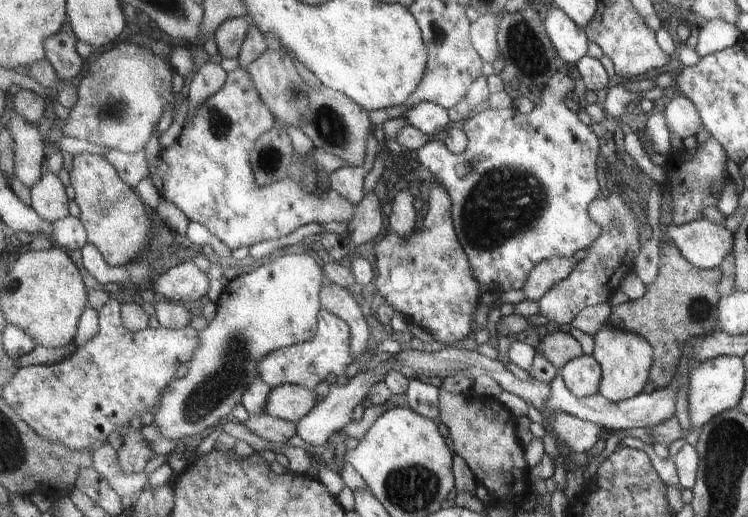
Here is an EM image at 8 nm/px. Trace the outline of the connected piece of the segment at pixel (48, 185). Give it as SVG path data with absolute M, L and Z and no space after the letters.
M46 168L46 173L32 190L32 205L43 219L56 222L70 216L70 196L66 184L54 171Z

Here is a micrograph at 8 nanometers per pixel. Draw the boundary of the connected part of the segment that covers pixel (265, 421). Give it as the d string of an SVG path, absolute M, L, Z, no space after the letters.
M268 413L251 417L246 424L262 438L275 443L286 444L299 435L299 422L277 419Z

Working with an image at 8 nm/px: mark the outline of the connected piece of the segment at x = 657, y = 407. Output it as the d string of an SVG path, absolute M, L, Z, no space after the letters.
M562 369L558 370L558 375L551 384L553 393L548 401L548 410L546 410L546 412L541 412L545 418L545 422L547 422L544 426L545 435L542 439L545 452L550 454L550 456L553 456L555 460L558 460L560 456L565 455L559 448L557 442L559 438L555 431L555 427L553 426L553 418L559 412L569 412L581 419L595 422L610 432L613 430L626 430L627 428L653 427L674 416L678 387L682 383L681 380L686 382L688 378L689 373L687 376L678 375L675 376L672 383L664 388L655 389L649 394L640 393L638 396L624 401L612 402L611 400L604 398L600 393L586 398L576 396L570 388L568 388L567 382L562 374Z

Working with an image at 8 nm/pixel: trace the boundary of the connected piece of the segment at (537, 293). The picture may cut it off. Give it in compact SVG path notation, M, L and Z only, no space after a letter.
M554 257L541 262L531 274L524 289L532 300L541 301L559 282L570 278L582 262L578 258Z

